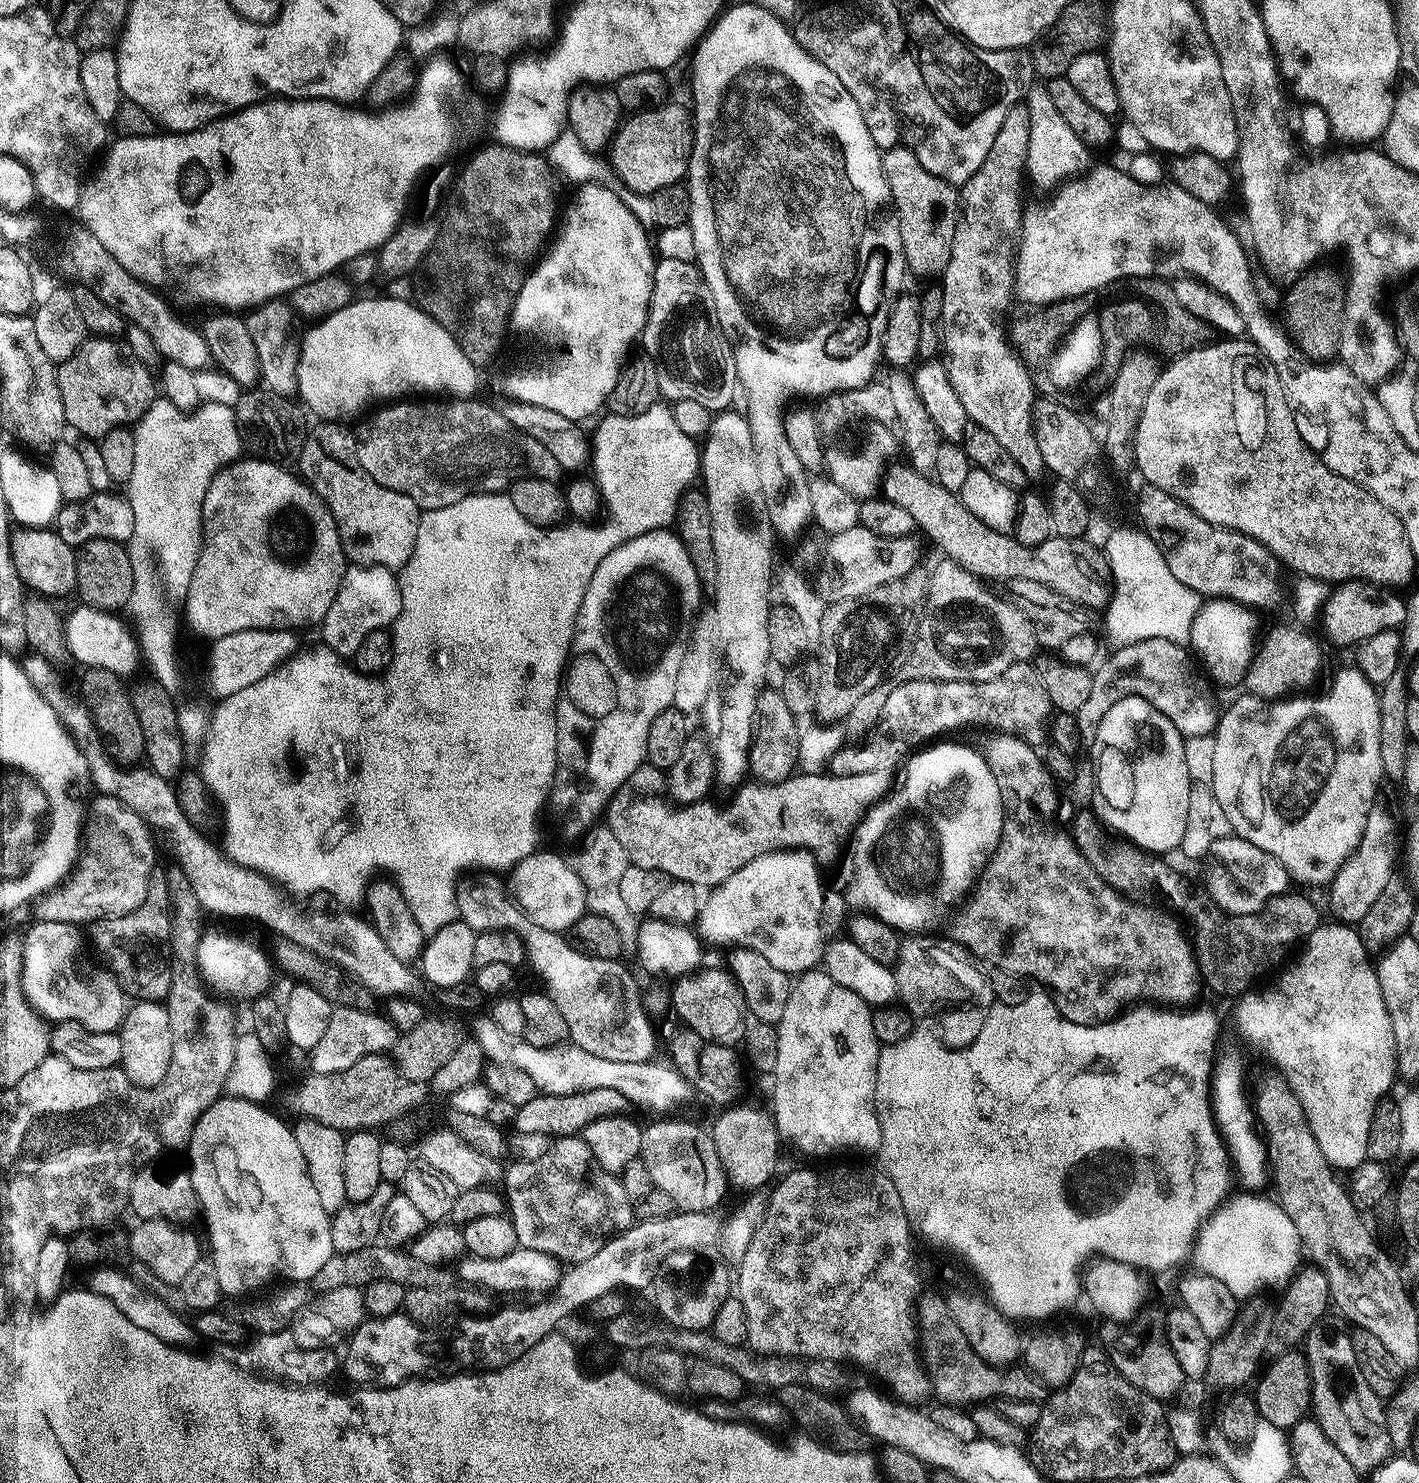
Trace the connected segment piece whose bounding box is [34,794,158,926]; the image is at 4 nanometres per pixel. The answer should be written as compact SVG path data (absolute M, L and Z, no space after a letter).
M93 795L86 808L82 825L82 847L76 861L76 867L73 868L63 884L54 887L51 892L35 901L35 919L66 922L77 926L91 926L97 920L106 920L109 916L125 916L138 910L146 902L148 887L157 871L156 848L158 849L158 844L153 833L137 812L130 810L113 796Z

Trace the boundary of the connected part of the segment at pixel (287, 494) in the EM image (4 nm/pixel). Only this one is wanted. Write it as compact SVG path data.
M241 458L221 468L210 482L210 486L204 495L204 504L200 508L202 517L202 547L200 557L194 566L194 574L190 578L188 597L182 601L184 616L192 627L196 636L201 636L205 642L211 642L222 638L226 634L238 634L242 630L262 630L263 628L289 630L301 630L307 624L319 625L323 621L326 610L330 610L330 602L334 602L336 588L340 584L342 569L346 564L344 547L338 534L338 526L330 514L328 505L324 499L313 492L299 475L287 472L287 467L271 464L269 460L257 460L255 458Z

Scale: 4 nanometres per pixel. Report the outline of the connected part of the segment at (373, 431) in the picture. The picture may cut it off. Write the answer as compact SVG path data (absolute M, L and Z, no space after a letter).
M404 398L399 402L385 403L383 406L377 407L371 414L368 414L373 414L373 416L365 415L359 421L359 423L361 422L360 429L354 432L356 460L362 466L362 470L366 475L374 478L374 482L378 482L398 494L407 494L415 502L417 509L420 510L450 506L462 498L473 496L475 492L496 492L498 488L496 484L502 483L503 480L504 484L524 477L532 477L552 482L556 480L556 475L561 475L560 463L554 458L554 454L550 454L550 450L546 450L546 446L542 446L542 442L538 442L533 436L527 436L522 430L518 430L510 422L506 422L506 418L501 411L496 409L495 412L494 409L487 408L486 405L479 404L478 401L479 399L476 398Z

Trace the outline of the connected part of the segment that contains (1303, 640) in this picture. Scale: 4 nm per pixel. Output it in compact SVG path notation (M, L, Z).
M1296 626L1291 627L1276 628L1265 640L1263 637L1252 658L1252 665L1248 667L1246 688L1254 695L1261 696L1261 701L1288 698L1311 689L1308 687L1319 678L1320 671L1324 668L1324 656L1319 652L1315 640L1304 633L1307 631Z

